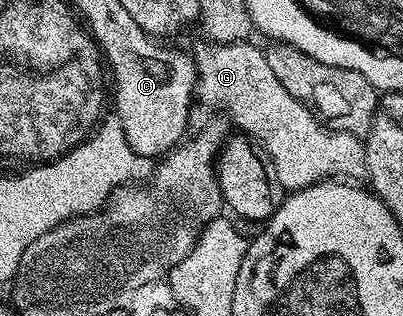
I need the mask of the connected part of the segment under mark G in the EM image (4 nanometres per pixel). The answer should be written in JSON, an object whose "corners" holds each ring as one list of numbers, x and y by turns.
{"corners":[[205,43,193,50,198,69,196,97,210,105,226,105,229,120,245,136,255,140,276,167,283,190,293,191,331,179,362,179,366,176,366,146,361,136,323,127,310,108,300,103,272,75,265,52,254,43,227,45]]}

